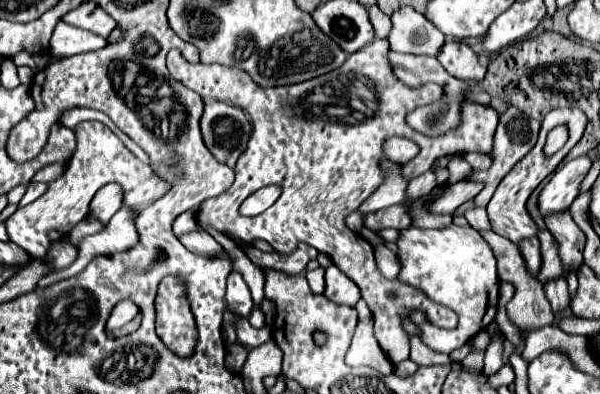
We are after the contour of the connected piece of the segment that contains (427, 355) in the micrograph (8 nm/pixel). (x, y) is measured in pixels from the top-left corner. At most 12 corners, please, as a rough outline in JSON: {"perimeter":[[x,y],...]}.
{"perimeter":[[410,336],[409,358],[427,366],[443,364],[443,354]]}

